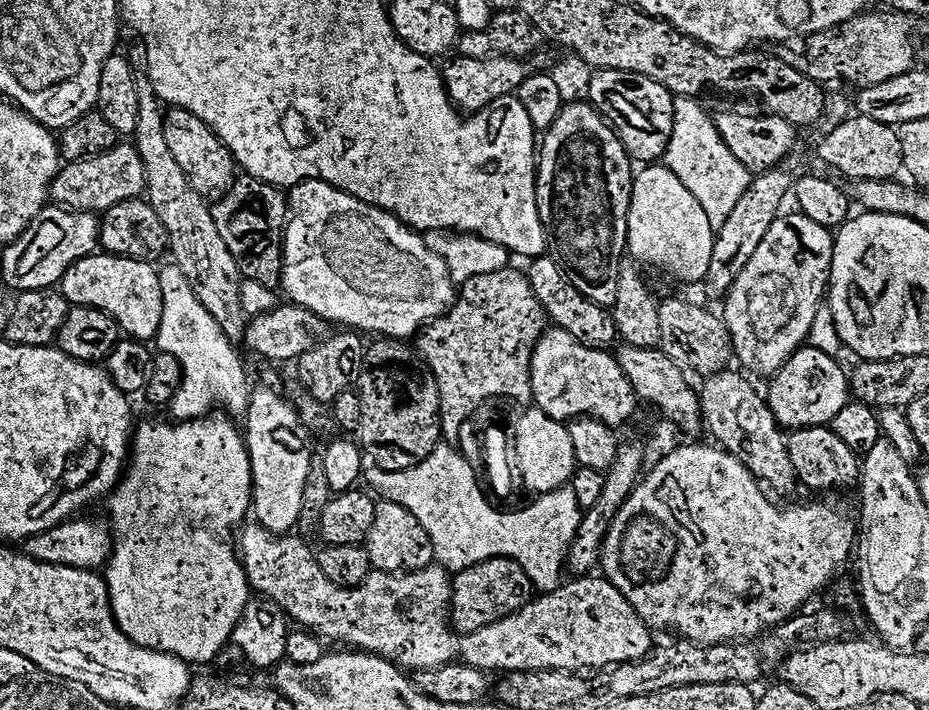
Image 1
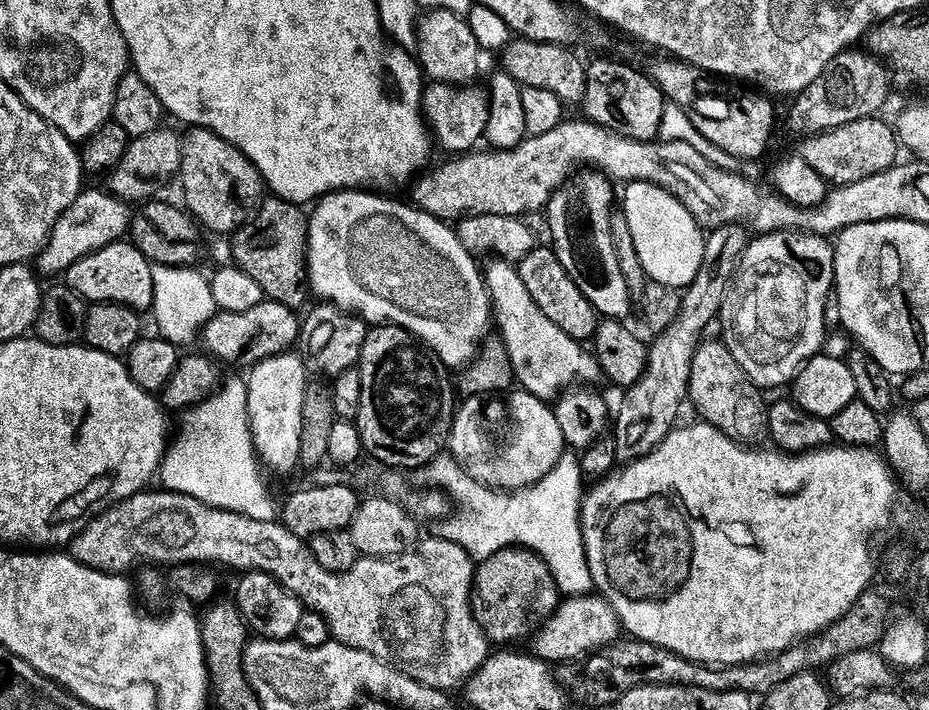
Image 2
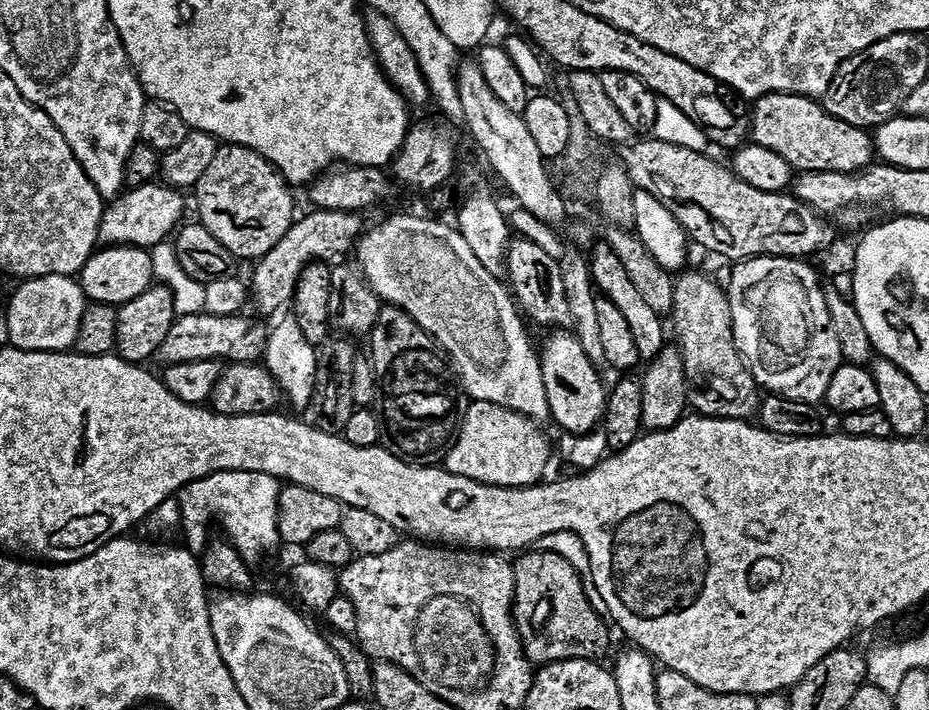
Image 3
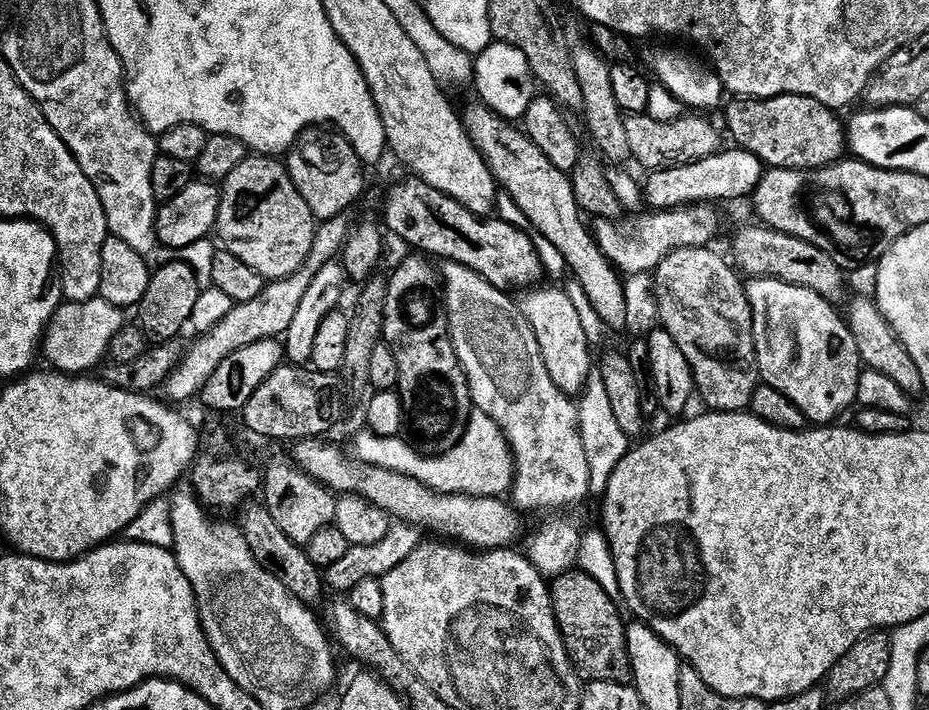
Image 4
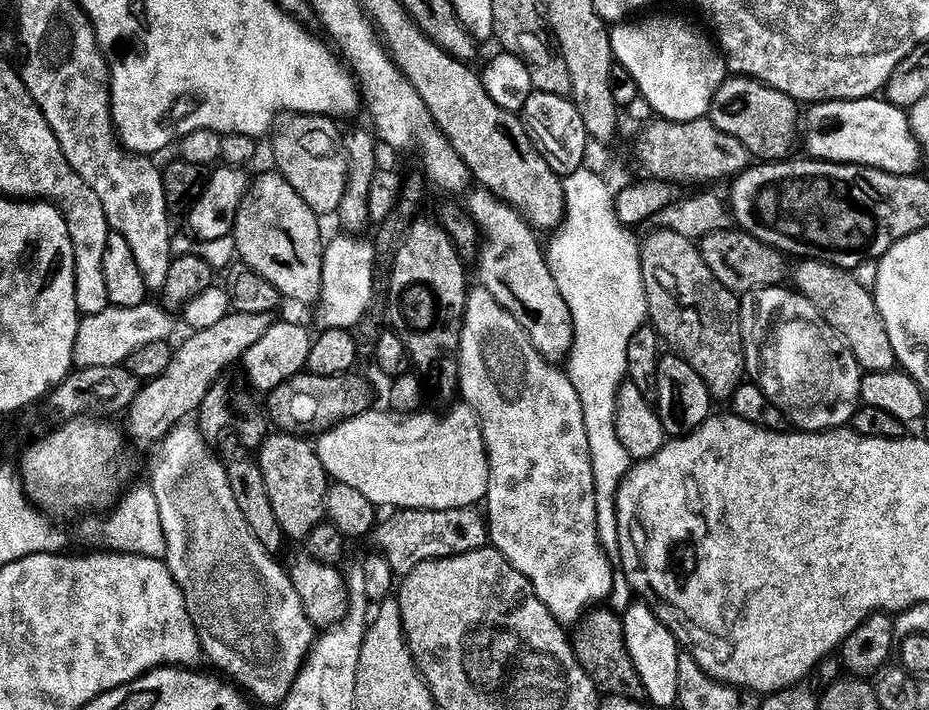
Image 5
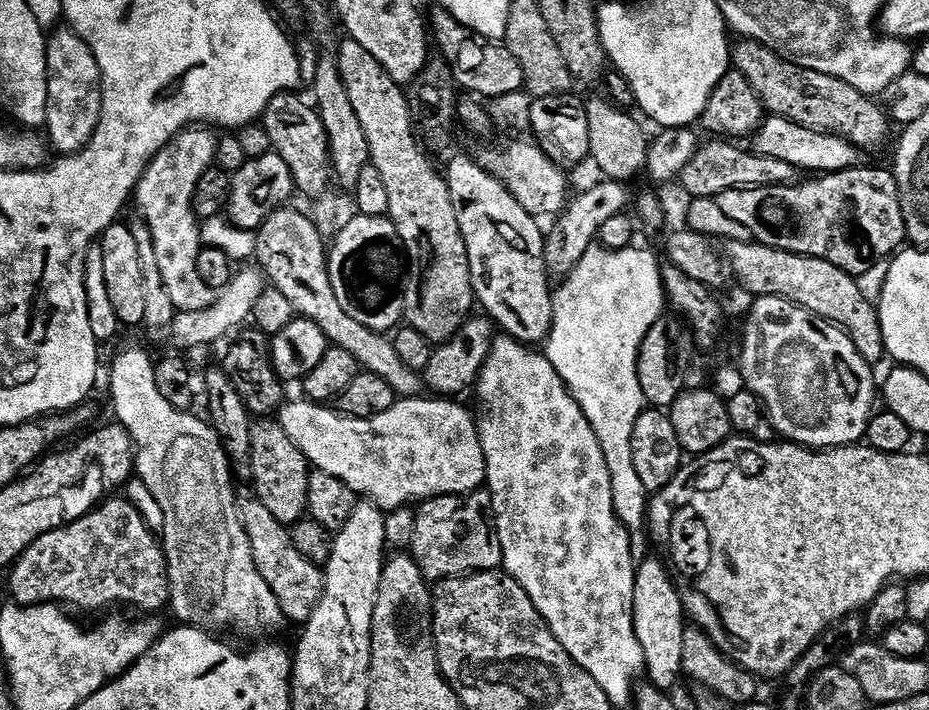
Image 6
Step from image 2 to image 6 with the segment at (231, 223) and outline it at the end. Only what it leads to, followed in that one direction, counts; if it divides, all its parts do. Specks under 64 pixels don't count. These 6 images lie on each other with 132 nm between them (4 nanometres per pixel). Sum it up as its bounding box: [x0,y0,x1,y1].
[255,206,426,398]

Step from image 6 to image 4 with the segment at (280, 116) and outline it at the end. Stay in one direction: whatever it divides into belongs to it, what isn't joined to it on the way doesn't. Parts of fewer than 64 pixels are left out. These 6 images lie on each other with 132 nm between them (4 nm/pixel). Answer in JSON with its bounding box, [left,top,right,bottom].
[286,126,366,222]

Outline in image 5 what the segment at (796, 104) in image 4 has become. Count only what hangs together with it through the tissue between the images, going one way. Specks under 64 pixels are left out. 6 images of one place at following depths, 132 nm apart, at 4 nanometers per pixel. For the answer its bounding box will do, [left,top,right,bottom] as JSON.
[707,75,794,162]

